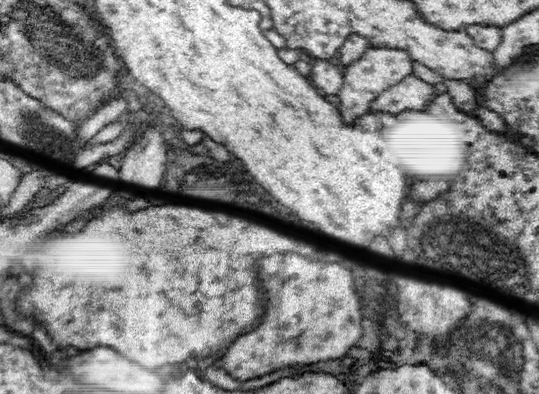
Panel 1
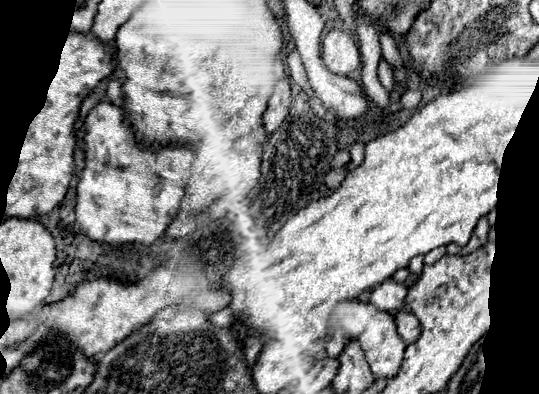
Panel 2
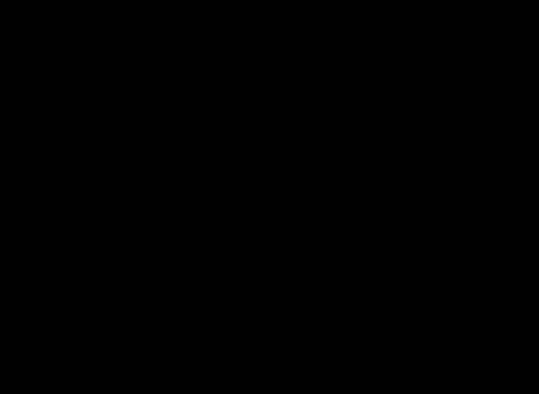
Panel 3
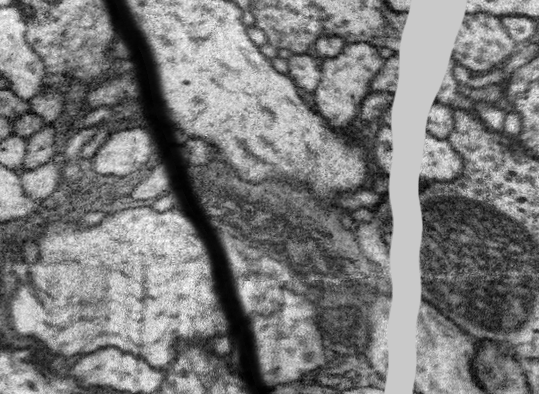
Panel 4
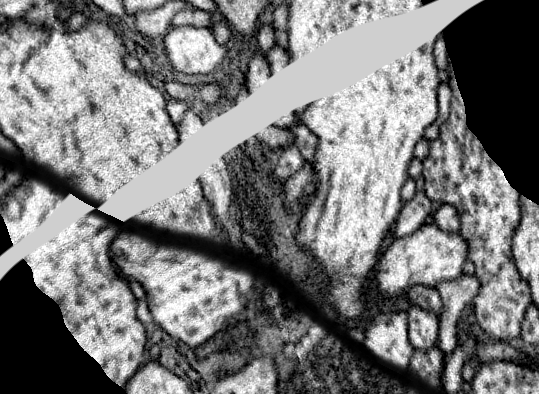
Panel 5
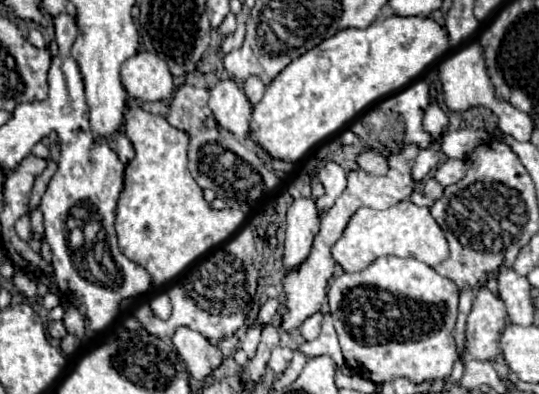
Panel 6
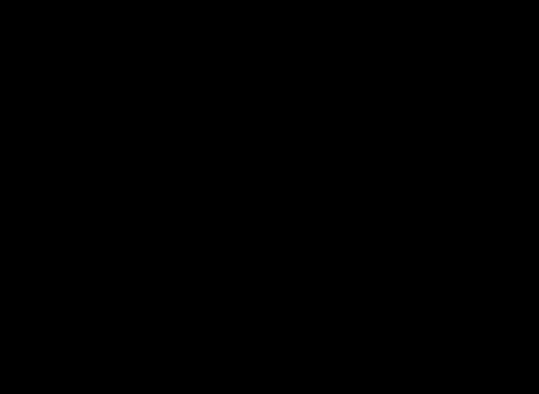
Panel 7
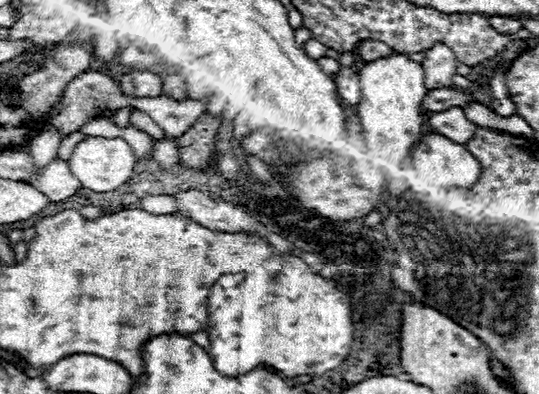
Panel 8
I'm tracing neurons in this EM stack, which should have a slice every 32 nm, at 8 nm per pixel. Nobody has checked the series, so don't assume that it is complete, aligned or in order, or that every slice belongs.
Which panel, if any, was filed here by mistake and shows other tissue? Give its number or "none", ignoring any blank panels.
6

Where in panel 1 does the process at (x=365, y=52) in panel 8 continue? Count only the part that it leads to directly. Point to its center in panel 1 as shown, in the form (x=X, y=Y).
(x=350, y=50)

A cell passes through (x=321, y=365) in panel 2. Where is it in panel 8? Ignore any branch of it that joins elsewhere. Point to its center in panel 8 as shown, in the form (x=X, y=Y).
(x=450, y=123)

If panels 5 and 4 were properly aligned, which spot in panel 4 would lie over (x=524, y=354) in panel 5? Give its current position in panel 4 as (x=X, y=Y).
(x=536, y=44)

